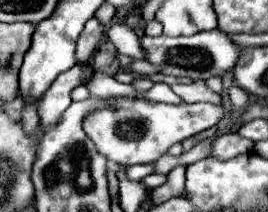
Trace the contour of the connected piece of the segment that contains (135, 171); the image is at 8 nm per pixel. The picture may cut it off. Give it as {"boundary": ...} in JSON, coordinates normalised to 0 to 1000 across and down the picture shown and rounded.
{"boundary":[[[582,769],[493,778],[493,788],[478,788],[478,797],[470,797],[470,816],[478,816],[478,835],[485,835],[485,844],[500,844],[500,854],[522,854],[522,844],[537,844],[545,825],[575,816],[575,788],[582,788]]]}

